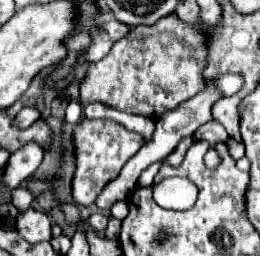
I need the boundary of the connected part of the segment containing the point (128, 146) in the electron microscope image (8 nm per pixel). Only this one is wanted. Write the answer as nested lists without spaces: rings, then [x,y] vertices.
[[[82,119],[74,129],[76,143],[76,175],[72,181],[72,195],[78,205],[92,205],[102,187],[116,179],[122,171],[124,163],[136,155],[142,147],[142,137],[134,131],[124,129],[120,123],[112,119]]]

